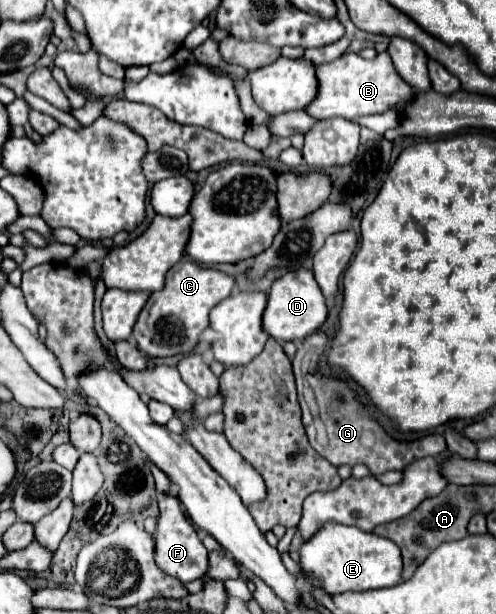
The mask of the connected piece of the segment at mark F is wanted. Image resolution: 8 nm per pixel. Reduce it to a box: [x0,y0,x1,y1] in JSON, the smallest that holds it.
[154,492,208,584]

